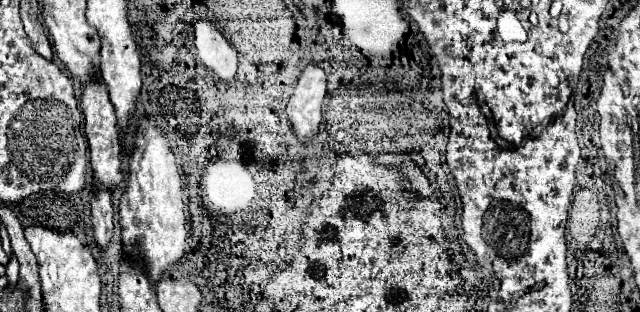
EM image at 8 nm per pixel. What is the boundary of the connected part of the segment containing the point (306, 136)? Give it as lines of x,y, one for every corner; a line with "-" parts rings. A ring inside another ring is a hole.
308,64
298,78
298,84
288,100
286,114
292,124
292,132
300,142
310,142
318,134
322,122
322,100
326,96
324,82
316,76
316,64

